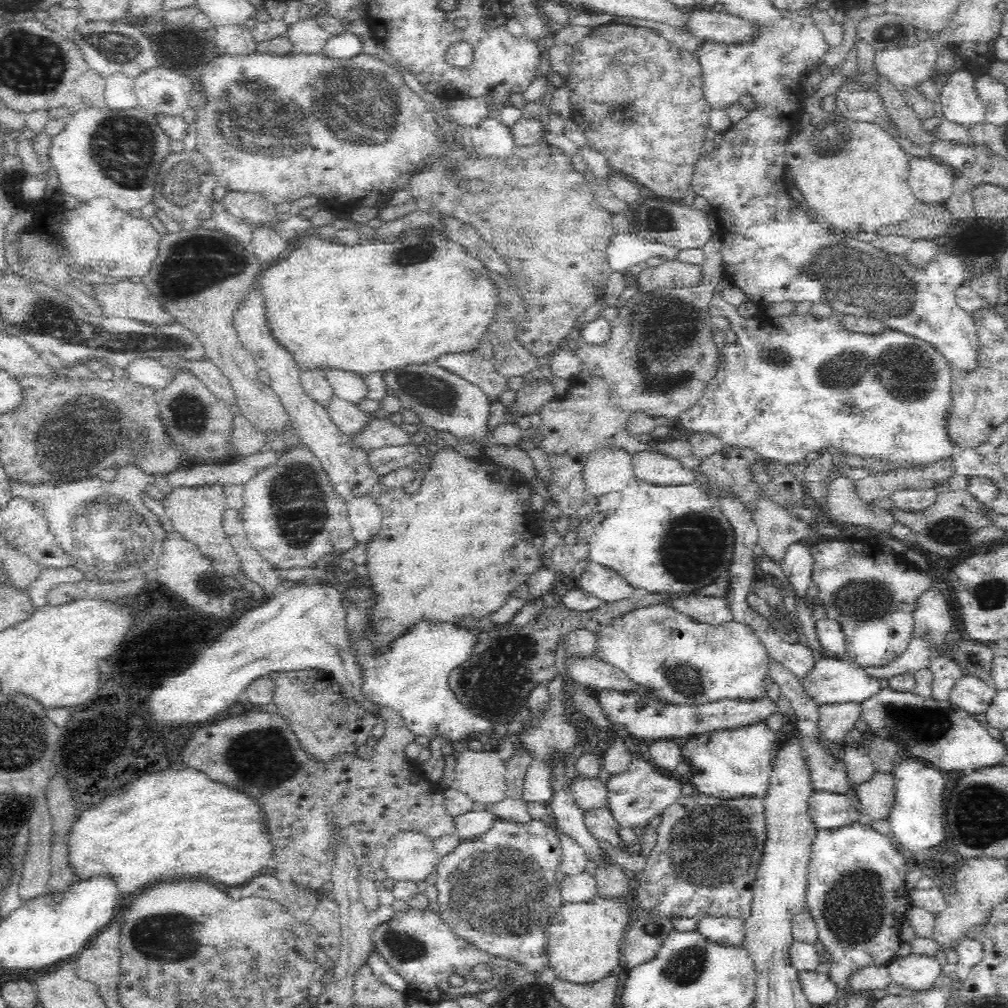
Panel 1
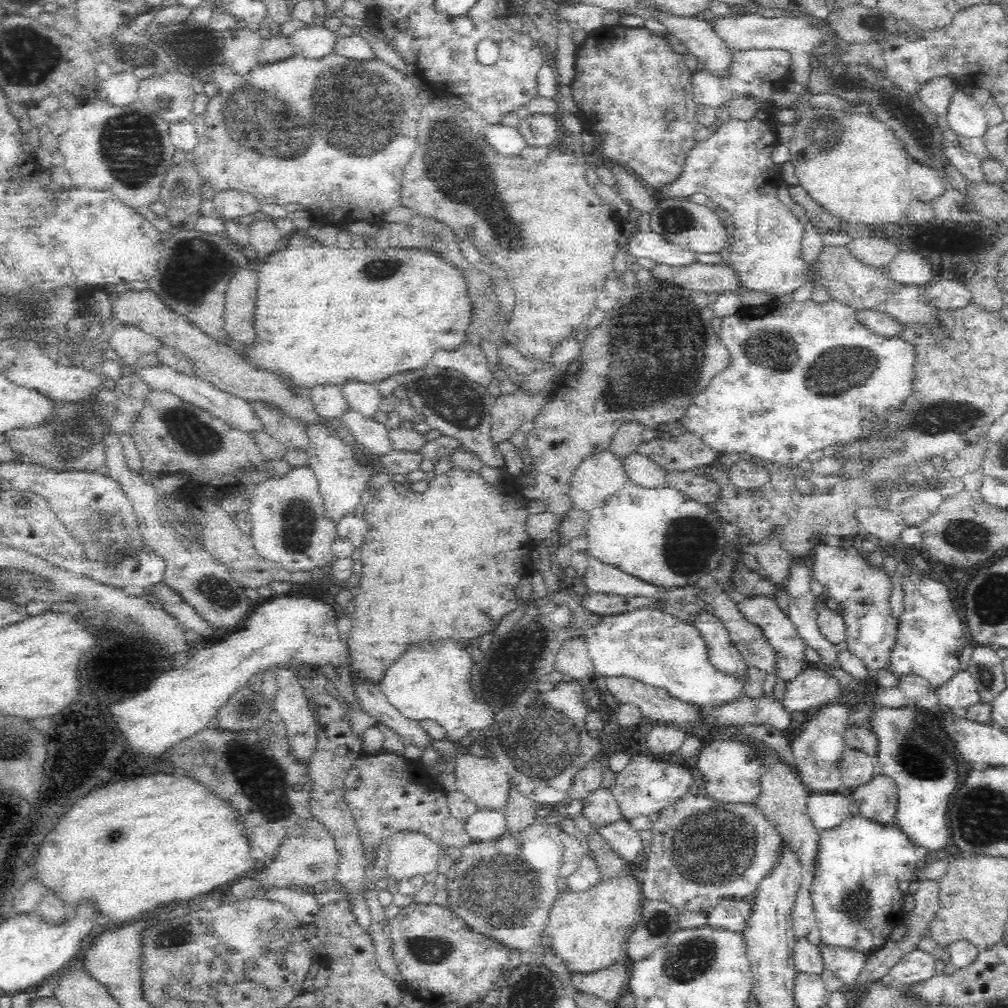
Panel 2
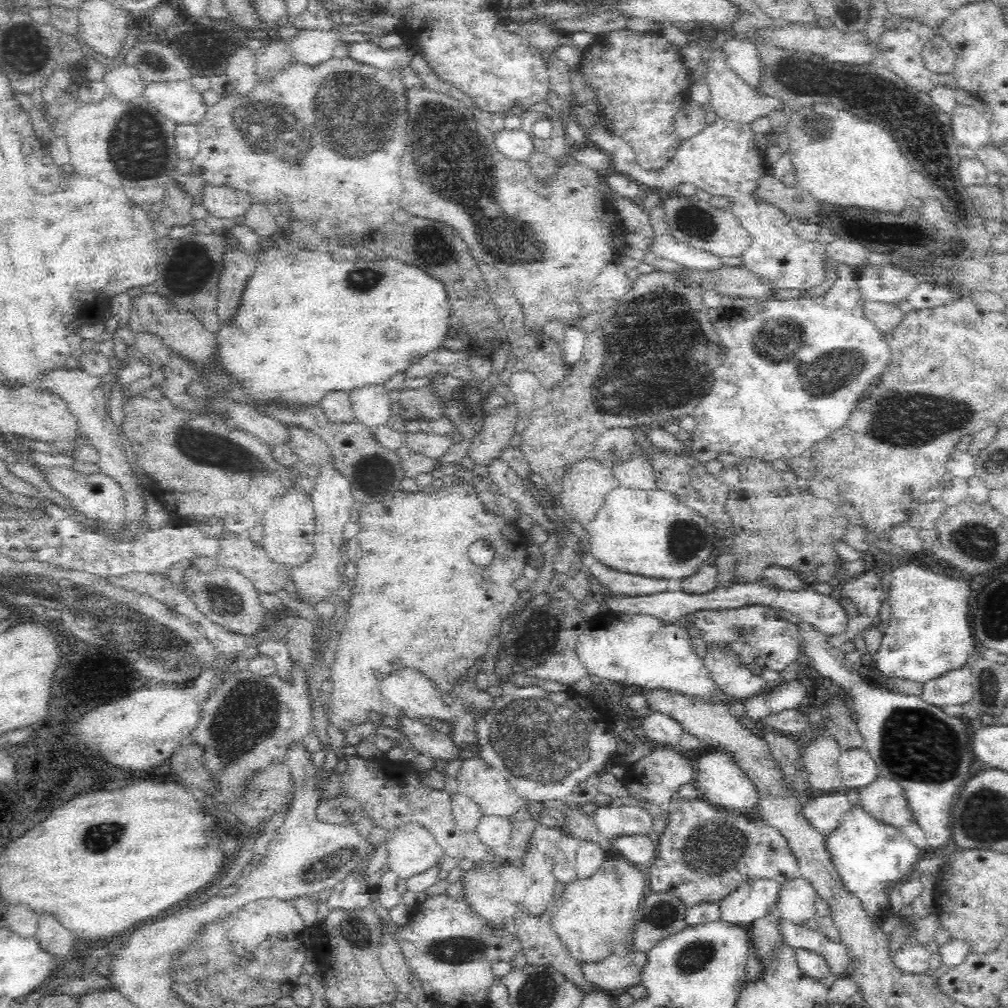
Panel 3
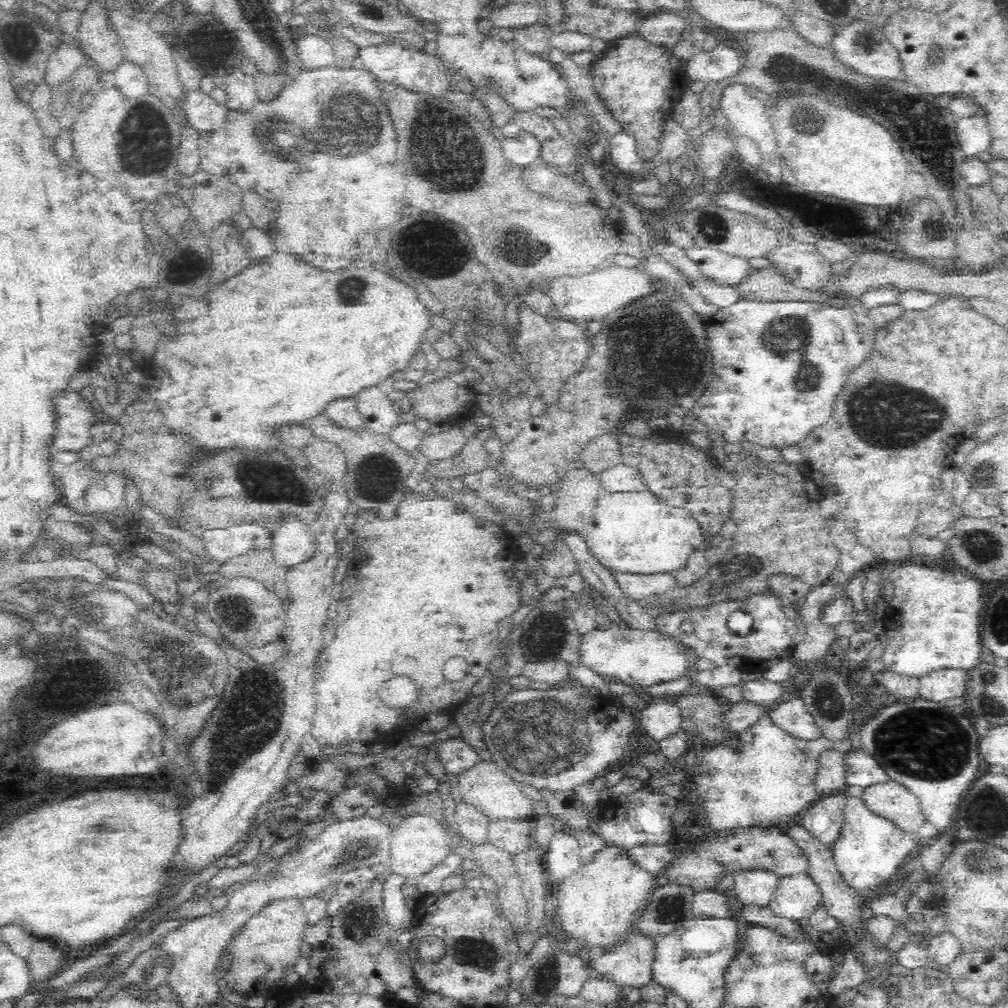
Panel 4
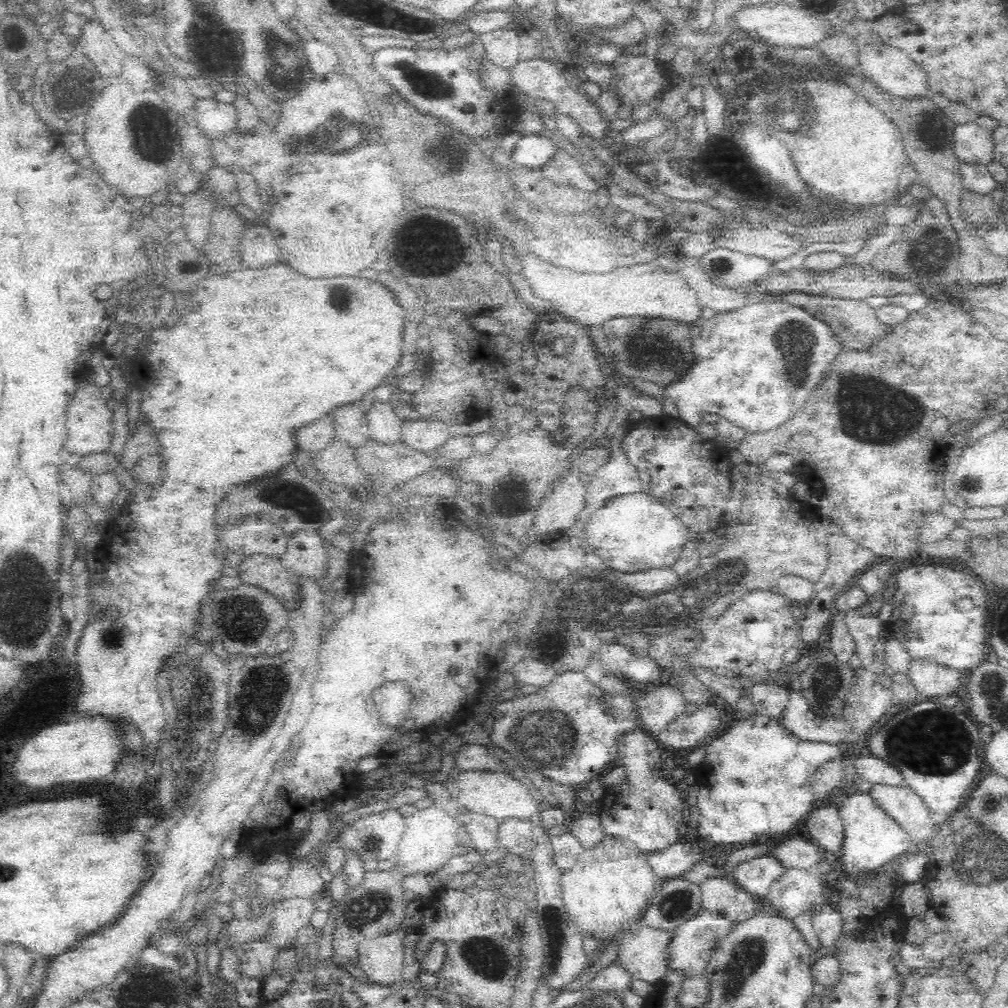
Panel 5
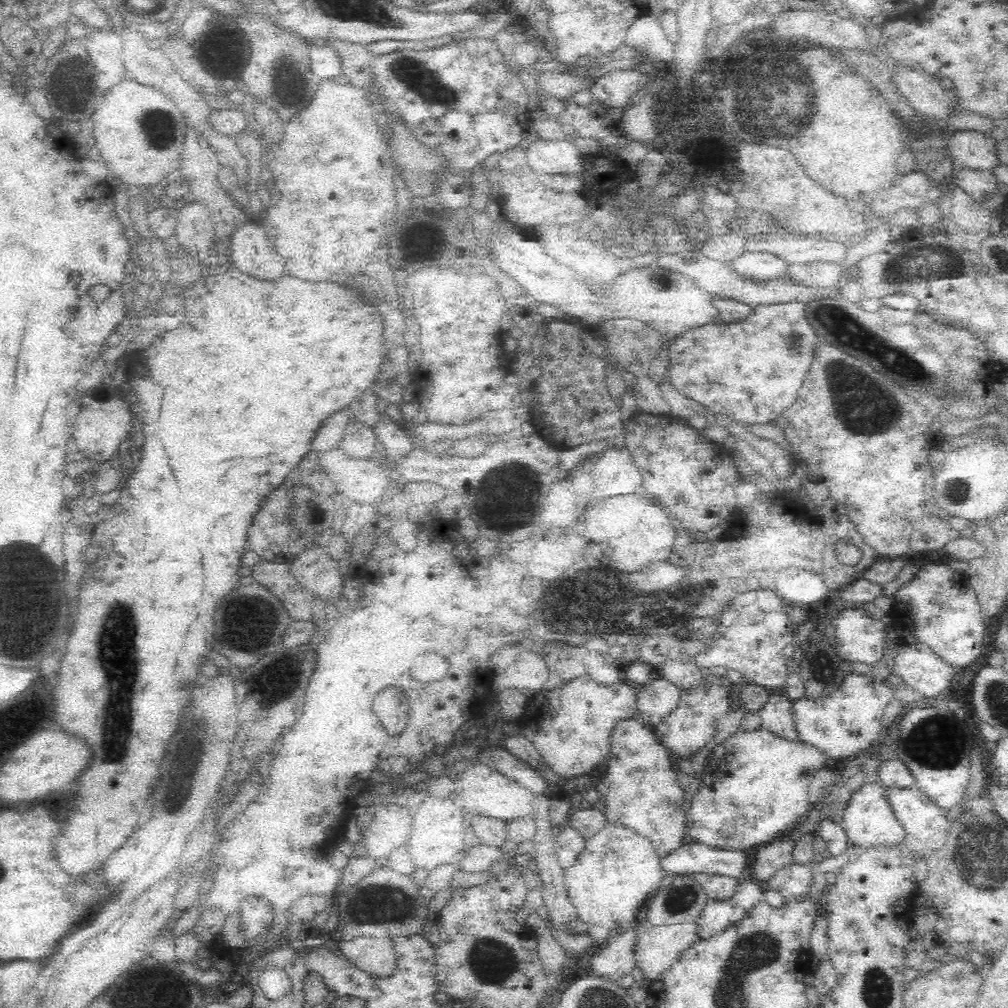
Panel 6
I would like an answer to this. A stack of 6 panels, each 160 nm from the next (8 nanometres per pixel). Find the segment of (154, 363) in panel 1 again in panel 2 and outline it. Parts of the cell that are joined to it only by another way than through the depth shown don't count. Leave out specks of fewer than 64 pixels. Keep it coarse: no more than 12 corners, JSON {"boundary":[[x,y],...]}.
{"boundary":[[169,364],[133,369],[148,389],[175,394],[216,420],[266,433],[251,403]]}

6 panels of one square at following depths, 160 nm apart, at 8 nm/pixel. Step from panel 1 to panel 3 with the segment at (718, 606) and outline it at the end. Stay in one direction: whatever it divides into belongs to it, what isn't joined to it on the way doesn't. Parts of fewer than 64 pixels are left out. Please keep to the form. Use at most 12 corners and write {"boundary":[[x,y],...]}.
{"boundary":[[708,650],[703,659],[719,692],[745,701],[771,685],[733,654]]}

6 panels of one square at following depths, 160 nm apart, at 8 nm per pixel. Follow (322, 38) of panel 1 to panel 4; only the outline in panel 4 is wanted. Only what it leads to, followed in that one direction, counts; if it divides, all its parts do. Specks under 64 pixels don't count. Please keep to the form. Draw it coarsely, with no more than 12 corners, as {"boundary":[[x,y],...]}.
{"boundary":[[315,35],[297,37],[308,71],[335,64],[332,44]]}

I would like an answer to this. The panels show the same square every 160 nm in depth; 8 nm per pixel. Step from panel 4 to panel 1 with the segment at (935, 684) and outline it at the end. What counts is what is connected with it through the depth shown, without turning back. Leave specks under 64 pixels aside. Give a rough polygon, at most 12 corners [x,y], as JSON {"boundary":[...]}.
{"boundary":[[964,675],[949,701],[976,716],[985,713],[997,688]]}

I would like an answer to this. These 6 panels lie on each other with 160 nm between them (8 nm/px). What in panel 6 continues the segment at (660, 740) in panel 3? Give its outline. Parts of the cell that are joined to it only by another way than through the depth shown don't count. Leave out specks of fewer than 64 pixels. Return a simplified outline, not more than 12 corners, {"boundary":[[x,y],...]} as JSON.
{"boundary":[[656,673],[638,687],[638,718],[656,726],[677,705],[674,680]]}

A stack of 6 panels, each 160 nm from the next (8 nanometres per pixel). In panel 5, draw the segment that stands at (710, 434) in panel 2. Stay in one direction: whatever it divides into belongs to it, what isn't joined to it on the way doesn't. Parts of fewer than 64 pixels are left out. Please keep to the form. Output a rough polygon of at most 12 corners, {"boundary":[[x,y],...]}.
{"boundary":[[782,300],[692,326],[661,396],[738,431],[781,426],[842,351]]}

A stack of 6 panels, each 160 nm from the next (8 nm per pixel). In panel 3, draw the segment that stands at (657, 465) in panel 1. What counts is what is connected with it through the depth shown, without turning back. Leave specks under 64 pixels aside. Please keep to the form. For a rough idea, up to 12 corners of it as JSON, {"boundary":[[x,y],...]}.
{"boundary":[[644,457],[612,469],[619,487],[656,490],[652,467]]}

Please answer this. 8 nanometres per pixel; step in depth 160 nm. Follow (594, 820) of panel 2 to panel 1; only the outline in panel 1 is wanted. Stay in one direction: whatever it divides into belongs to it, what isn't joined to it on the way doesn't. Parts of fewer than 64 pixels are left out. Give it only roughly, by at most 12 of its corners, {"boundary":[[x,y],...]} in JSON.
{"boundary":[[576,775],[569,788],[582,811],[608,807],[608,787]]}

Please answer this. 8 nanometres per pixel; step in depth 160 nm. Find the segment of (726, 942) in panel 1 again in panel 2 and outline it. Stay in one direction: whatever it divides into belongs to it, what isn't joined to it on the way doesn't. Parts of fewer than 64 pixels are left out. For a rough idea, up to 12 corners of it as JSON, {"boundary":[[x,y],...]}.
{"boundary":[[756,893],[726,898],[708,912],[707,926],[743,933]]}

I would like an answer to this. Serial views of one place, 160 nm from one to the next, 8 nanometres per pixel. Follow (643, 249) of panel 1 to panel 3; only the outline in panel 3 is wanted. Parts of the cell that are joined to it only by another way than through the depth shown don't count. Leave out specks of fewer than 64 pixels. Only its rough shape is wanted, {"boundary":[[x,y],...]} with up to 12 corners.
{"boundary":[[655,234],[649,252],[702,273],[725,268],[722,257]]}

